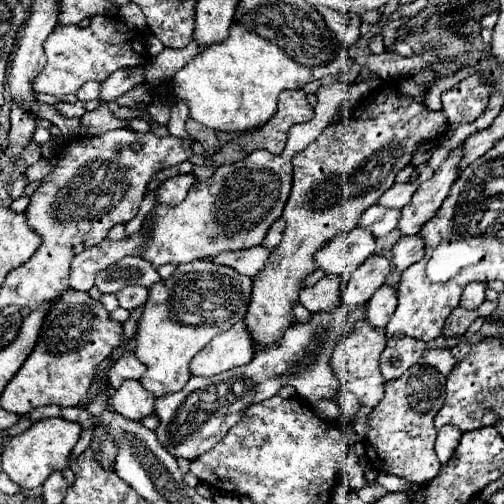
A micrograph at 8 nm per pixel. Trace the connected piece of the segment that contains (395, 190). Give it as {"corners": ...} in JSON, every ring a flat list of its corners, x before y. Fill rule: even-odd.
{"corners":[[408,182,408,184,394,184,388,192,384,192,384,196,378,200,380,206,388,206,388,208,404,208,406,204,410,204,414,192,418,188]]}

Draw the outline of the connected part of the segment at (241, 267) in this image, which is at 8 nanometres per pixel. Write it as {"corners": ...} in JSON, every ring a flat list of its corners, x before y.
{"corners":[[256,246,256,248,248,248,248,250,240,250,240,252,222,252,222,254,218,254,218,256,204,258,204,260,230,266,230,268,234,268,236,272,252,278,252,276,256,276,256,274,264,268,268,256,270,256,270,250,268,250,268,248]]}

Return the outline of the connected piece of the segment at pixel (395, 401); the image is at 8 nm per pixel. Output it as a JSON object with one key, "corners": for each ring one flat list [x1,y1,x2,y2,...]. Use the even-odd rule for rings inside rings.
{"corners":[[440,372,402,376,386,382,384,400,368,416,370,430,364,440,368,464,374,470,394,474,418,484,428,484,440,472,440,462,434,452,436,428,434,418,444,406,446,398,446,376]]}

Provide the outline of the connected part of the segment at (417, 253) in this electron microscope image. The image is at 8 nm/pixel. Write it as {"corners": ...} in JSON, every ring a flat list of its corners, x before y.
{"corners":[[410,236,408,240,398,240,398,244,392,248,392,262,398,270,406,270,414,262,422,260,424,256,424,238,422,236]]}

